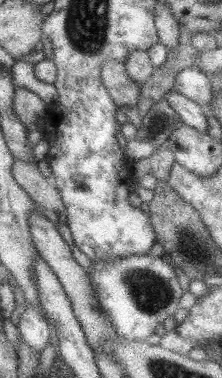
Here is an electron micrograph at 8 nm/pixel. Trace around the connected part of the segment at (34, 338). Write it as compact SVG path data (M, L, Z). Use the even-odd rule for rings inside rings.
M26 306L17 329L19 329L19 336L23 339L23 343L36 351L38 357L38 354L47 346L49 336L51 336L47 321L33 307Z

